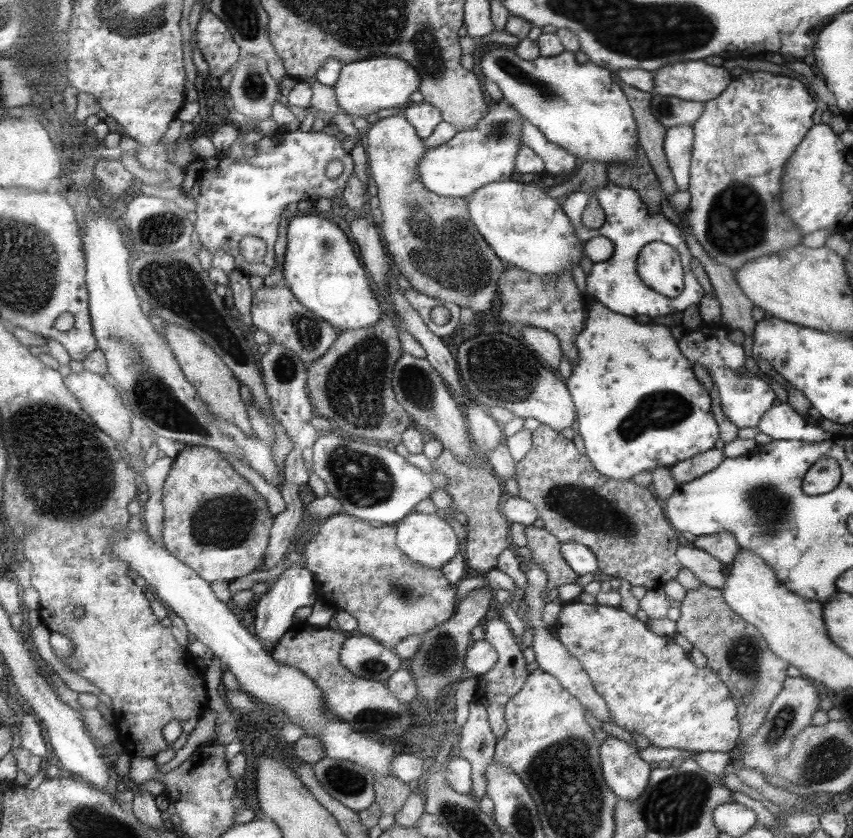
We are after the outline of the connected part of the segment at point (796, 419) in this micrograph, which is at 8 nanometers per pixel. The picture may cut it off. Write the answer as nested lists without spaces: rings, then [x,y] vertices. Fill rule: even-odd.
[[[777,404],[777,406],[771,406],[759,426],[757,426],[759,432],[771,436],[773,440],[801,440],[801,442],[827,442],[829,438],[833,438],[833,434],[829,432],[823,432],[819,428],[819,424],[811,426],[807,424],[801,414],[797,414],[789,404]]]

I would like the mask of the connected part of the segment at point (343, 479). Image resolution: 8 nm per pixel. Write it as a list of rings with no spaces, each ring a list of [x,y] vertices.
[[[333,432],[319,434],[319,440],[313,446],[311,468],[321,476],[329,494],[343,502],[347,516],[355,516],[365,522],[377,520],[385,526],[401,524],[421,502],[429,500],[437,490],[447,492],[451,484],[451,478],[443,470],[433,468],[431,474],[425,474],[389,448],[365,444],[363,440],[337,436]]]

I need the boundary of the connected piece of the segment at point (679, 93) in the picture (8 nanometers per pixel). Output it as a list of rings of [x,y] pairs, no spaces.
[[[701,60],[673,62],[651,74],[653,94],[689,102],[711,102],[727,90],[727,84],[731,84],[731,78],[723,68],[709,66]]]

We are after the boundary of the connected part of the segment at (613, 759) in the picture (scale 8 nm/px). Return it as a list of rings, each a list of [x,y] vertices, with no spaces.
[[[607,738],[601,742],[601,770],[607,786],[619,800],[637,802],[645,786],[649,786],[649,764],[645,764],[623,740]]]

